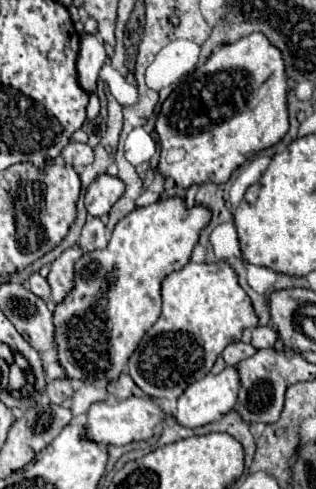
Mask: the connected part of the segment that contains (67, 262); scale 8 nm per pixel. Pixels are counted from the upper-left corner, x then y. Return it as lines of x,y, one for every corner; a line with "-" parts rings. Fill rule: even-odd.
78,246
66,250
58,260
54,260
50,274
48,274
48,284
52,288
52,298
54,304
60,304
66,300
66,296
74,290
74,264
82,256
82,250

